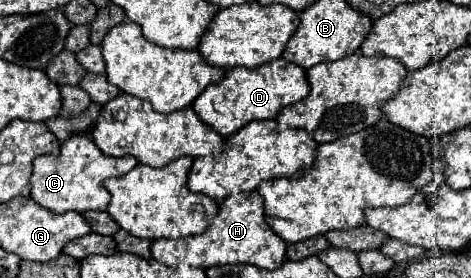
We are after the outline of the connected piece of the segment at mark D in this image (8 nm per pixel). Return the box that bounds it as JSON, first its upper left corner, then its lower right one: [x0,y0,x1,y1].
[192,57,310,137]

